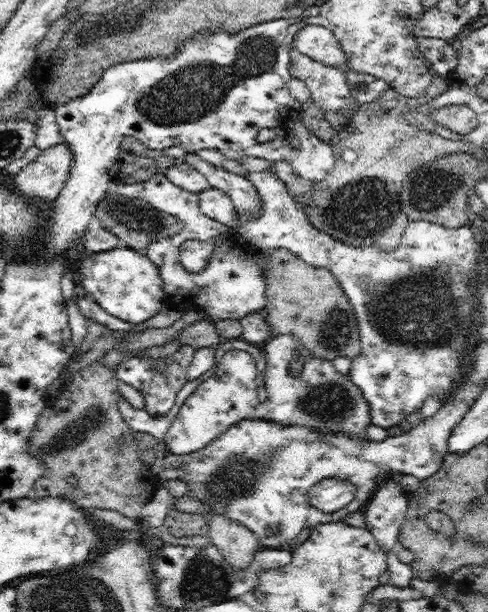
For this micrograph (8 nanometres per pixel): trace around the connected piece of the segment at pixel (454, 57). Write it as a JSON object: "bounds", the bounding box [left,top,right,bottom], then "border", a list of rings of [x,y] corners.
{"bounds":[417,36,458,77],"border":[[[419,36],[417,45],[428,64],[442,77],[449,76],[457,68],[458,55],[451,40]]]}

